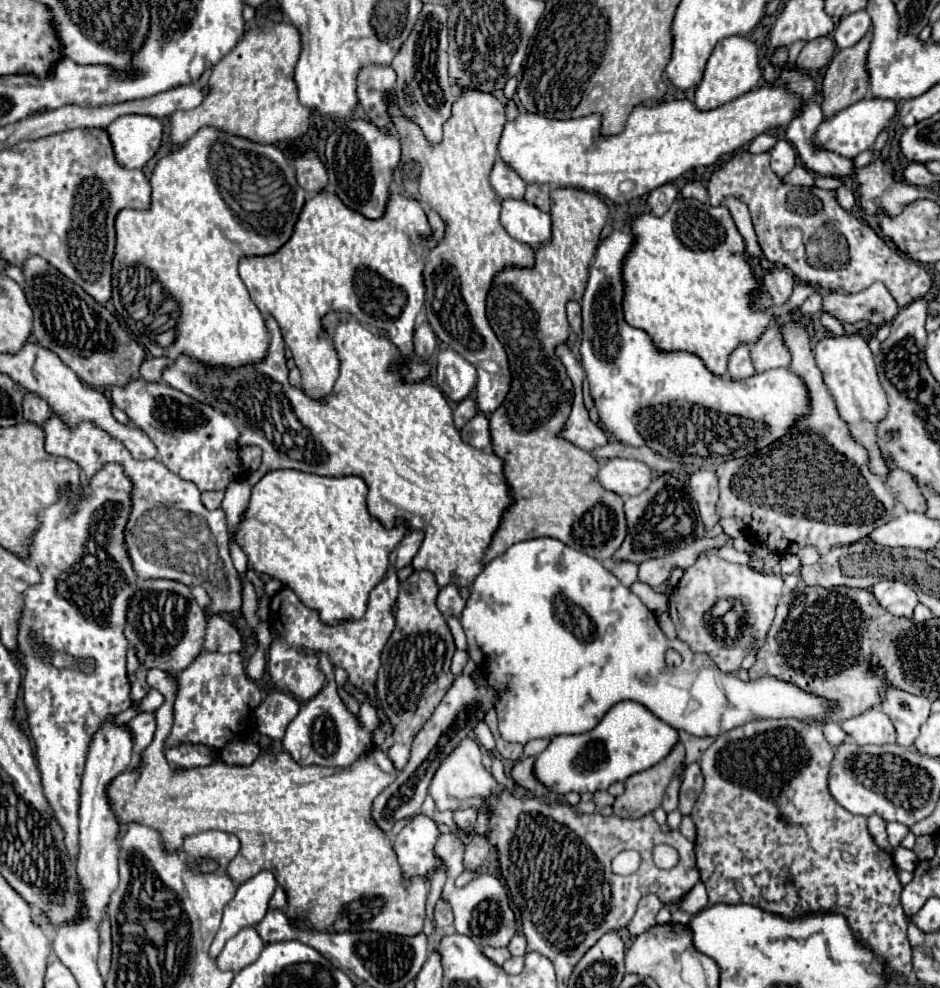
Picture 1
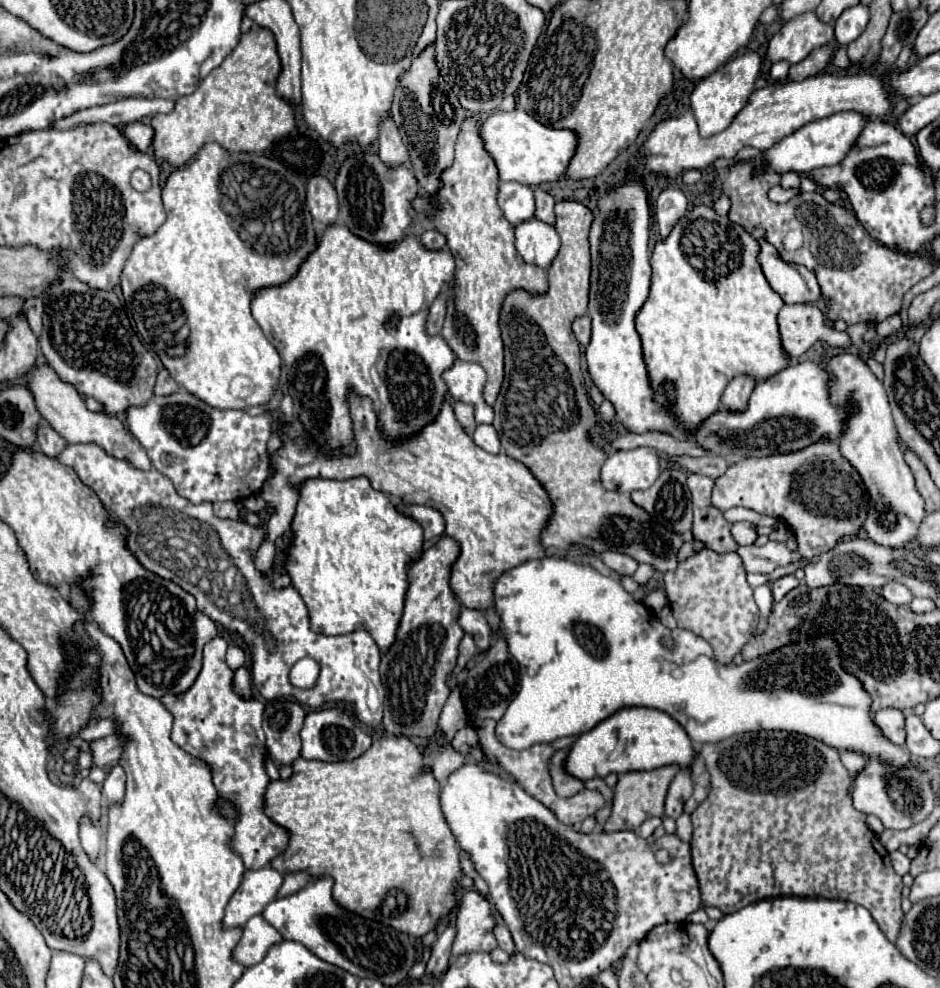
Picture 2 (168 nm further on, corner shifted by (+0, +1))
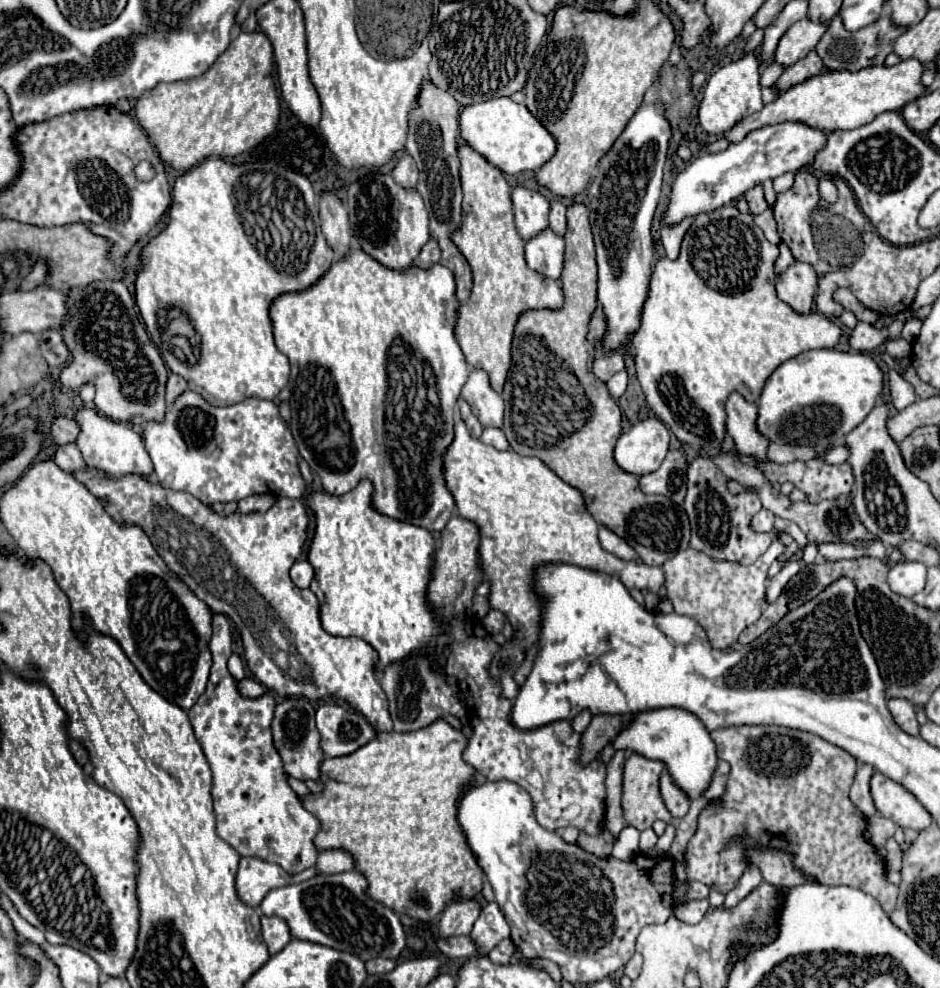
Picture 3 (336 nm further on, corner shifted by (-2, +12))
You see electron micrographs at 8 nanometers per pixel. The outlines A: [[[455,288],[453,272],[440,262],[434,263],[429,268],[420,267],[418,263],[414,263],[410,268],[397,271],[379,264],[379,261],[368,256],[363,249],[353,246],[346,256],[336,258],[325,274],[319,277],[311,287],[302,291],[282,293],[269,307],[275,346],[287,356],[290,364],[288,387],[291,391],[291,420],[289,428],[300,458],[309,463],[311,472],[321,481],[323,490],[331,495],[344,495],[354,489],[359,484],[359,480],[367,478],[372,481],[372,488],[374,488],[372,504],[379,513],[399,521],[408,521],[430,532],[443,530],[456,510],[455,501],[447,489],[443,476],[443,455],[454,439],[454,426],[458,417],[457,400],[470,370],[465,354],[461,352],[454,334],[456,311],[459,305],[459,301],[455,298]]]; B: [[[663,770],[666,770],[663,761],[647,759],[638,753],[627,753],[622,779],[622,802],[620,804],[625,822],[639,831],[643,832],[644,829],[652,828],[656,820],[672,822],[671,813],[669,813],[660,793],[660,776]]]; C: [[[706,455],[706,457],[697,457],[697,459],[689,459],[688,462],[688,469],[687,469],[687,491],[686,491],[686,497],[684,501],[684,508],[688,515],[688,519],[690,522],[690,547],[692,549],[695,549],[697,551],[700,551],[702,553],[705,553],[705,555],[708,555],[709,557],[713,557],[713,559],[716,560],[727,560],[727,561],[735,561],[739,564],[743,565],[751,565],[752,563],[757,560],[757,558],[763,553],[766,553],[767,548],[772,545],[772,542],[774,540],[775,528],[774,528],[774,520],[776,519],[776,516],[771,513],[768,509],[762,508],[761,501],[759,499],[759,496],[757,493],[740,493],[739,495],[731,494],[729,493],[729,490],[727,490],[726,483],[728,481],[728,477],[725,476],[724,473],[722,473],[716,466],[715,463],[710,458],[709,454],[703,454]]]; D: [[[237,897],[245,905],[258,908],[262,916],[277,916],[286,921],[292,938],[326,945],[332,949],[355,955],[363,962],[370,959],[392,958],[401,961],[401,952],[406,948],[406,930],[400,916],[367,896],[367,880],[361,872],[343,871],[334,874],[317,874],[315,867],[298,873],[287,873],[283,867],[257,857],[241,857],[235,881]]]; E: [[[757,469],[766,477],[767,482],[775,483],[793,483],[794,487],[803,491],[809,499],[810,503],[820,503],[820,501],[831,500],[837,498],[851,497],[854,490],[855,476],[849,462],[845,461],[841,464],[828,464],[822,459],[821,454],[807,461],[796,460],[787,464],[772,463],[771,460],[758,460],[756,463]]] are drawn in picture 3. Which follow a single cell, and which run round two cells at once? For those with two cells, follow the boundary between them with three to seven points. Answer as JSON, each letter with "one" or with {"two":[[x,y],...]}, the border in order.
{"A":"one","B":"one","C":{"two":[[761,507],[750,519],[749,525],[756,532],[772,534]]},"D":{"two":[[317,874],[307,880],[273,888],[262,899],[259,908]]},"E":"one"}

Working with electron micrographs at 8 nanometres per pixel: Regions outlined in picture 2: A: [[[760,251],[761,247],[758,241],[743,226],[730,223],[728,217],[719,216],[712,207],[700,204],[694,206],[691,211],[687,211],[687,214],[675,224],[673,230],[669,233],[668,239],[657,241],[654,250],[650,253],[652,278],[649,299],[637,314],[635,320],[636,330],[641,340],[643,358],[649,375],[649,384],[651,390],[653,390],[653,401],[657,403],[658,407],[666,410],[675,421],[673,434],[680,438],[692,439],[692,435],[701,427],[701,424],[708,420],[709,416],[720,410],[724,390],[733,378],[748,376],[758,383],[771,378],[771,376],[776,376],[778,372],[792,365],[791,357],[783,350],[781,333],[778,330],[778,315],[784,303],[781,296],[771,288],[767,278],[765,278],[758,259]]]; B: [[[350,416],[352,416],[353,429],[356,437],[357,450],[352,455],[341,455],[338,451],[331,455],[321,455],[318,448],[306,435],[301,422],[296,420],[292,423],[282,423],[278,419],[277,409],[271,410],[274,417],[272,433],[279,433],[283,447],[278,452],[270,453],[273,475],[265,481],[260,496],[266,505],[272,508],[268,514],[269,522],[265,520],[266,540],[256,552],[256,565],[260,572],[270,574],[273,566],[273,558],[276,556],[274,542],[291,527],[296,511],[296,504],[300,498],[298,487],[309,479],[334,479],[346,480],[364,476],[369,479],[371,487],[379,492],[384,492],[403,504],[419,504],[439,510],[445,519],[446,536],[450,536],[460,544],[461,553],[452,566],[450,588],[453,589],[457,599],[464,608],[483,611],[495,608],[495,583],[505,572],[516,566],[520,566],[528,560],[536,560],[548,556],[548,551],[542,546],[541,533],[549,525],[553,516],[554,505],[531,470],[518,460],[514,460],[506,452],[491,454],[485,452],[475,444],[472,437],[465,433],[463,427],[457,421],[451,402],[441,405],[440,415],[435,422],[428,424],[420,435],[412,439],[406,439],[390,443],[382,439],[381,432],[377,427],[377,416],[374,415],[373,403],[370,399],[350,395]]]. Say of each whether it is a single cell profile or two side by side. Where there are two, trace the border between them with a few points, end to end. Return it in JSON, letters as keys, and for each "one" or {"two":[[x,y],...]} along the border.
{"A":"one","B":"one"}

